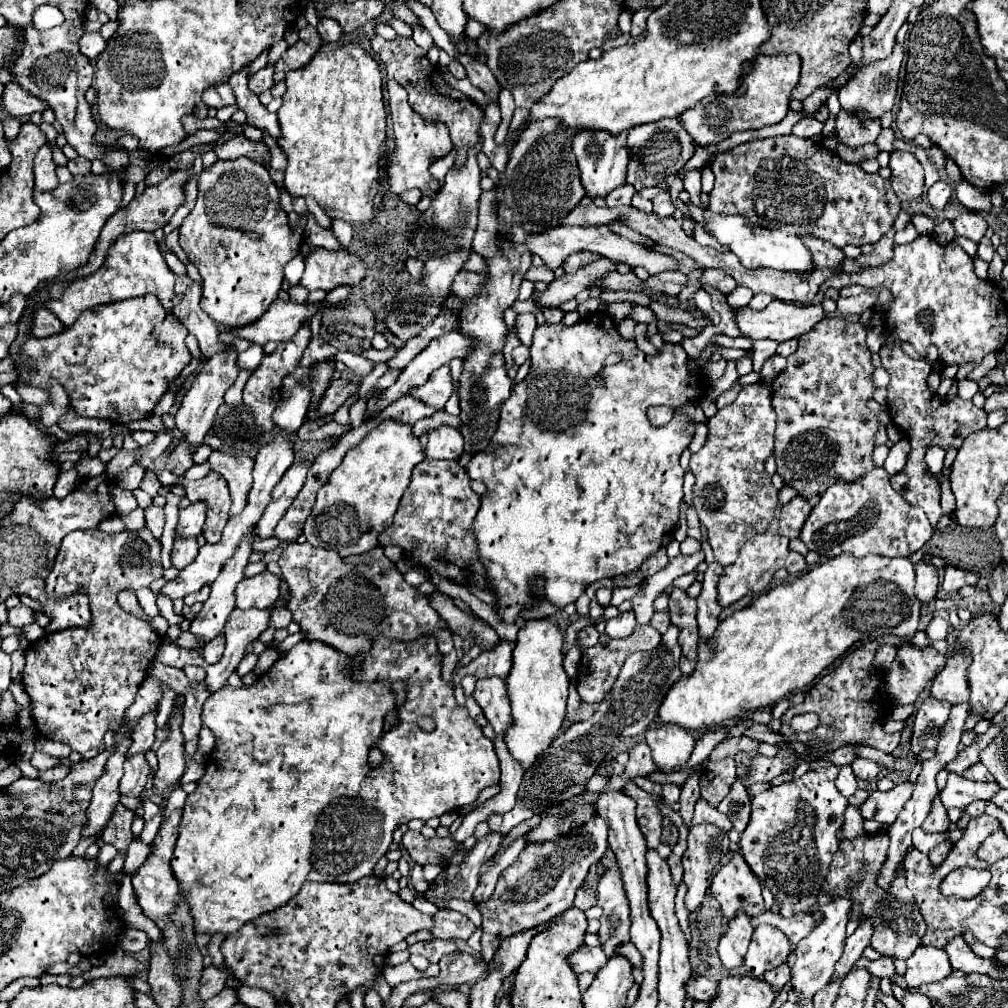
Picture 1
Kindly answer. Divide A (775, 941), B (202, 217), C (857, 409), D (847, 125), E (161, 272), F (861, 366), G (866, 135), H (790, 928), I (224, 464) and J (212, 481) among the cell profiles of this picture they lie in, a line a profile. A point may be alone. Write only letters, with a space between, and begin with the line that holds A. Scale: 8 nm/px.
A
B
C F
D G
E
H
I
J

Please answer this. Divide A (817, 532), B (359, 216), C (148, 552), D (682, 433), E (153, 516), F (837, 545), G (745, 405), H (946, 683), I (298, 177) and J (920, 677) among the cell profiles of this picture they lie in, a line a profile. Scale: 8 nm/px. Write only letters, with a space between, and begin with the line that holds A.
A F
B I
C
D
E
G
H
J

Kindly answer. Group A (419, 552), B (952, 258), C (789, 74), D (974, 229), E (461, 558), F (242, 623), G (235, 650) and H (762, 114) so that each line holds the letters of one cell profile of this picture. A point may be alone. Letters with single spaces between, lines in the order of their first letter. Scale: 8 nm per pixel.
A E
B
C H
D
F G

